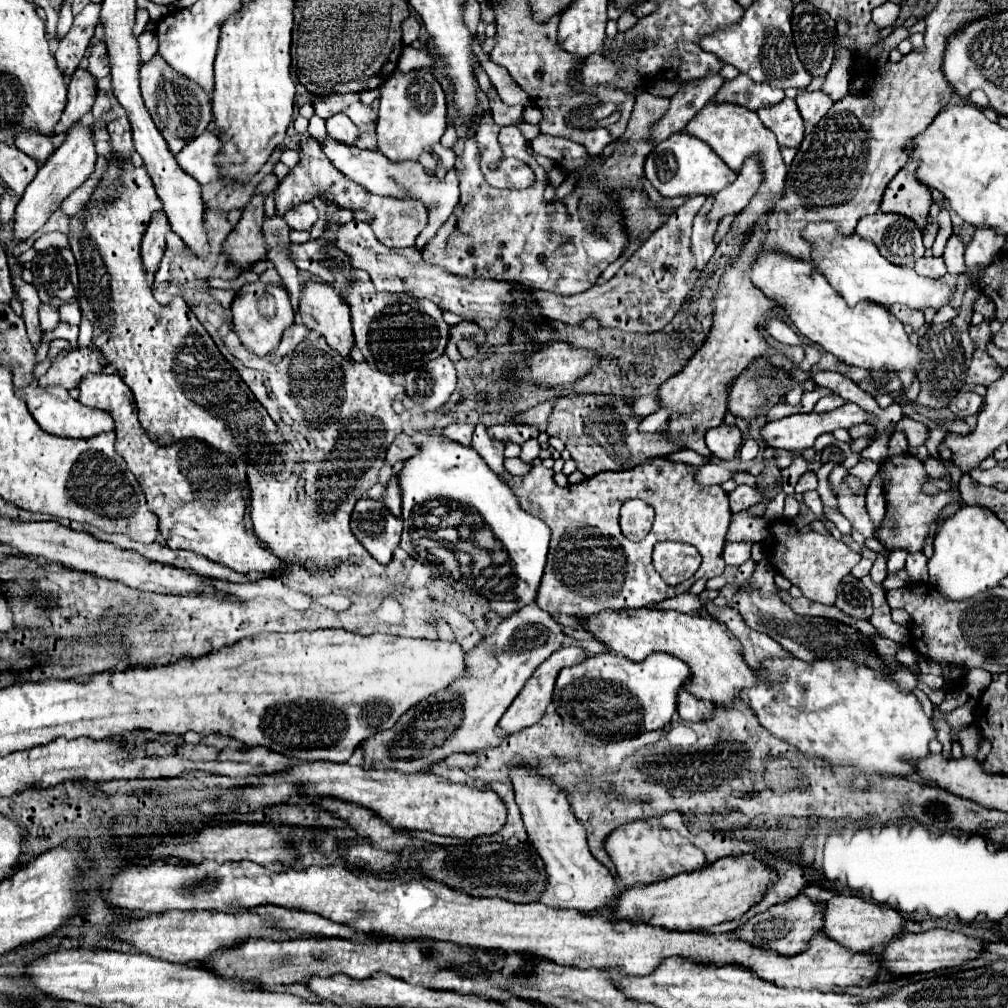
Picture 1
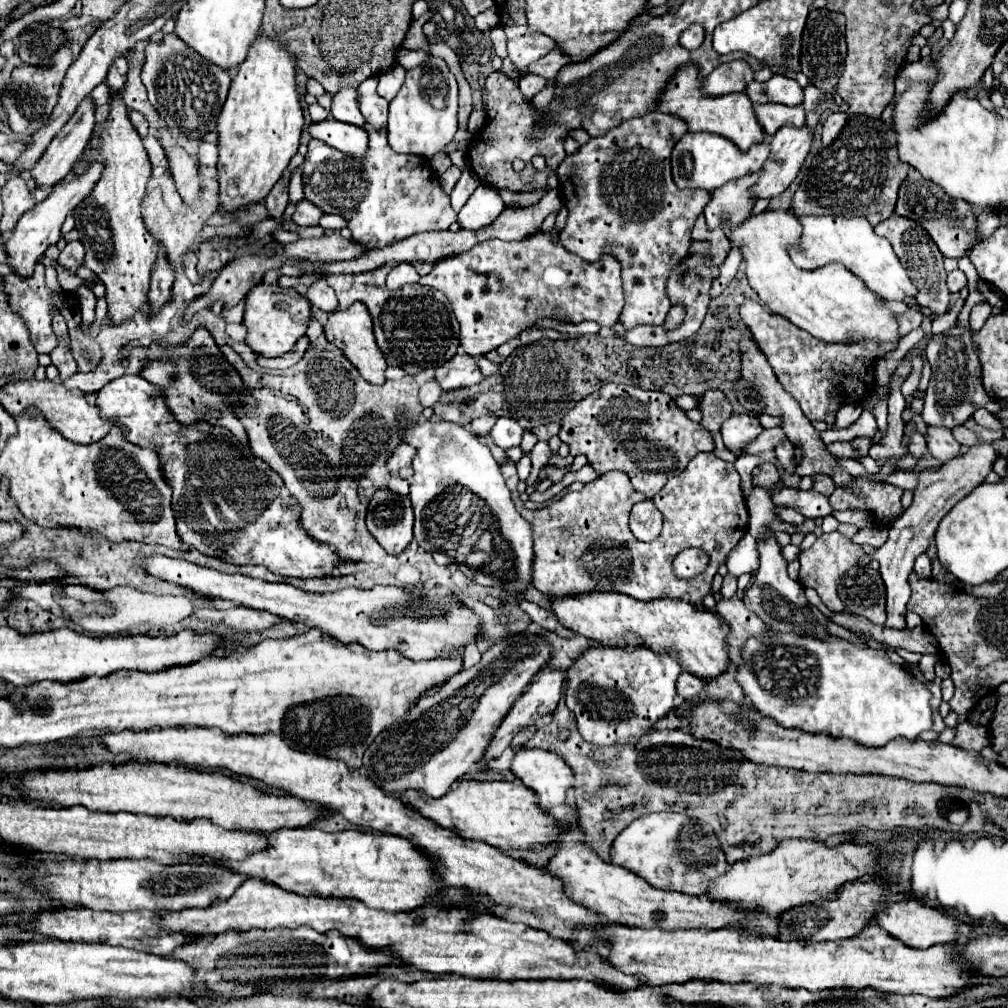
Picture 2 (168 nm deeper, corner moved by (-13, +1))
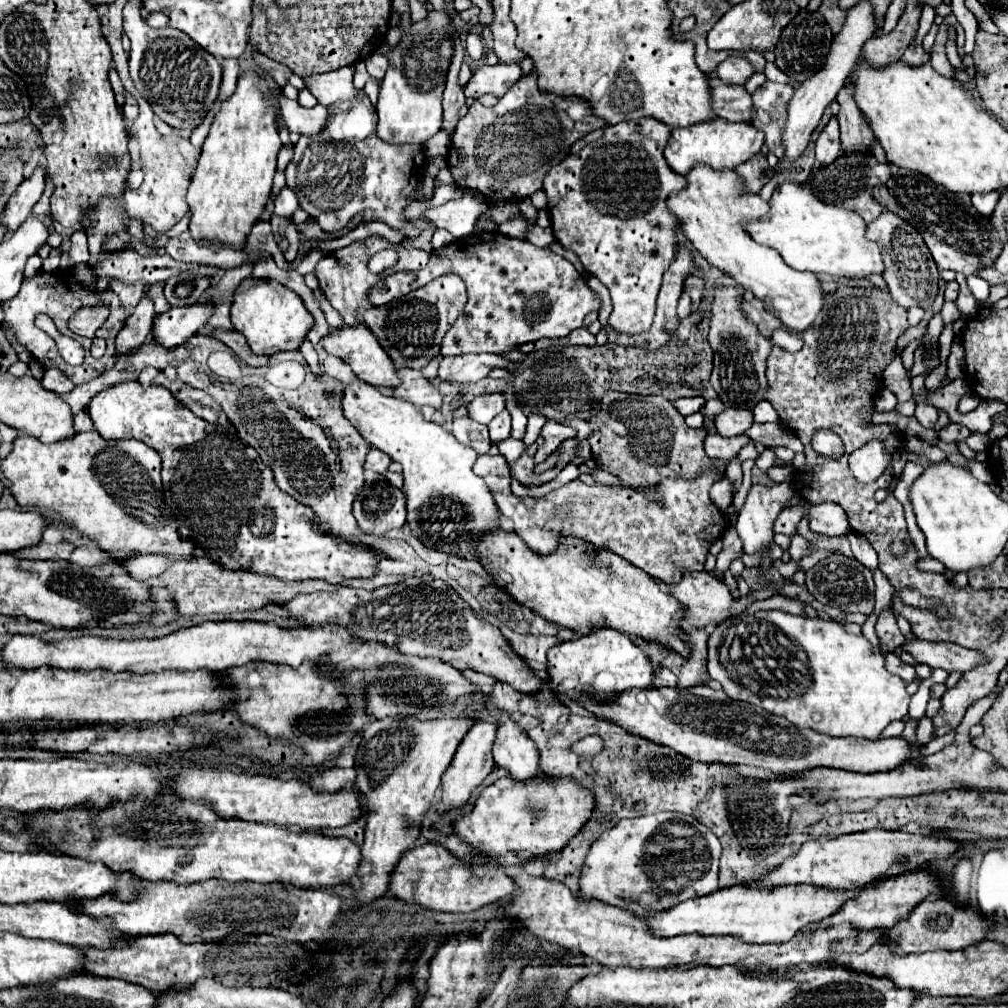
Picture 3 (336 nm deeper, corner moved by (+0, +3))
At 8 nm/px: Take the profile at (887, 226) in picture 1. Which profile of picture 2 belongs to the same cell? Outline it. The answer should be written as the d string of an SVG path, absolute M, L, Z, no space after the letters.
M898 215L888 217L886 221L878 223L874 229L876 229L876 235L882 235L892 243L894 253L898 255L900 263L906 267L912 281L916 281L918 303L922 307L928 307L934 315L942 317L948 311L948 293L950 291L946 287L946 269L942 267L942 255L938 253L936 243L928 237L928 233L920 225L916 225L916 221L906 219L906 217L898 217Z

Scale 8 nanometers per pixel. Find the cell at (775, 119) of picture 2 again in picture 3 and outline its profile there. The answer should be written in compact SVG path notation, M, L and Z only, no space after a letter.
M707 73L711 89L711 109L717 117L727 121L749 121L751 119L751 95L745 87L727 85L717 79L715 73Z

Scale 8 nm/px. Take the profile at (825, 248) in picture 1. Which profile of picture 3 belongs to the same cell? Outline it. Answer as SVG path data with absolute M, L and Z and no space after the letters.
M795 181L781 183L769 199L769 215L743 223L743 229L759 245L779 251L783 261L795 271L829 275L833 279L883 273L877 243L865 239L865 221L855 211L823 203L807 185Z

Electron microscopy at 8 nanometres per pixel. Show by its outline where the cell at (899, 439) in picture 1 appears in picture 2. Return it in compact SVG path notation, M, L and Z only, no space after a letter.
M958 325L956 329L950 327L946 333L932 335L926 347L926 357L932 367L932 377L924 397L922 419L928 427L962 425L976 409L992 401L982 387L982 365L978 359L978 349L972 341L972 329Z

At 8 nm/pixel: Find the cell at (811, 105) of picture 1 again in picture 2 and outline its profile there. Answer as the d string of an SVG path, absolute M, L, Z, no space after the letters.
M836 111L836 113L830 113L826 119L824 119L824 125L822 125L822 145L826 145L828 141L832 141L832 137L836 137L836 133L840 133L840 129L844 127L844 121L846 121L846 113L842 111Z

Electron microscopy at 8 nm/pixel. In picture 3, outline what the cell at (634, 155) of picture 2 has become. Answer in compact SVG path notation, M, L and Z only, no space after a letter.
M651 117L605 127L601 139L591 141L577 155L569 155L563 163L551 167L543 183L555 239L565 249L575 251L583 267L609 289L613 299L609 325L621 333L643 333L651 327L661 277L675 257L677 219L669 213L665 203L671 193L685 187L685 177L671 171L663 157L667 139L669 127Z

